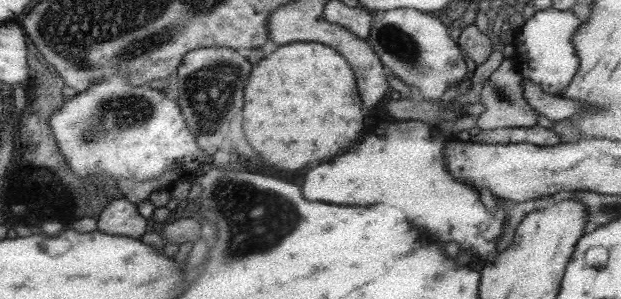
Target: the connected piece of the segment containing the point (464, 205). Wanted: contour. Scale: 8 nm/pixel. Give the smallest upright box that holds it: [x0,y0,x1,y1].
[301,120,504,259]

